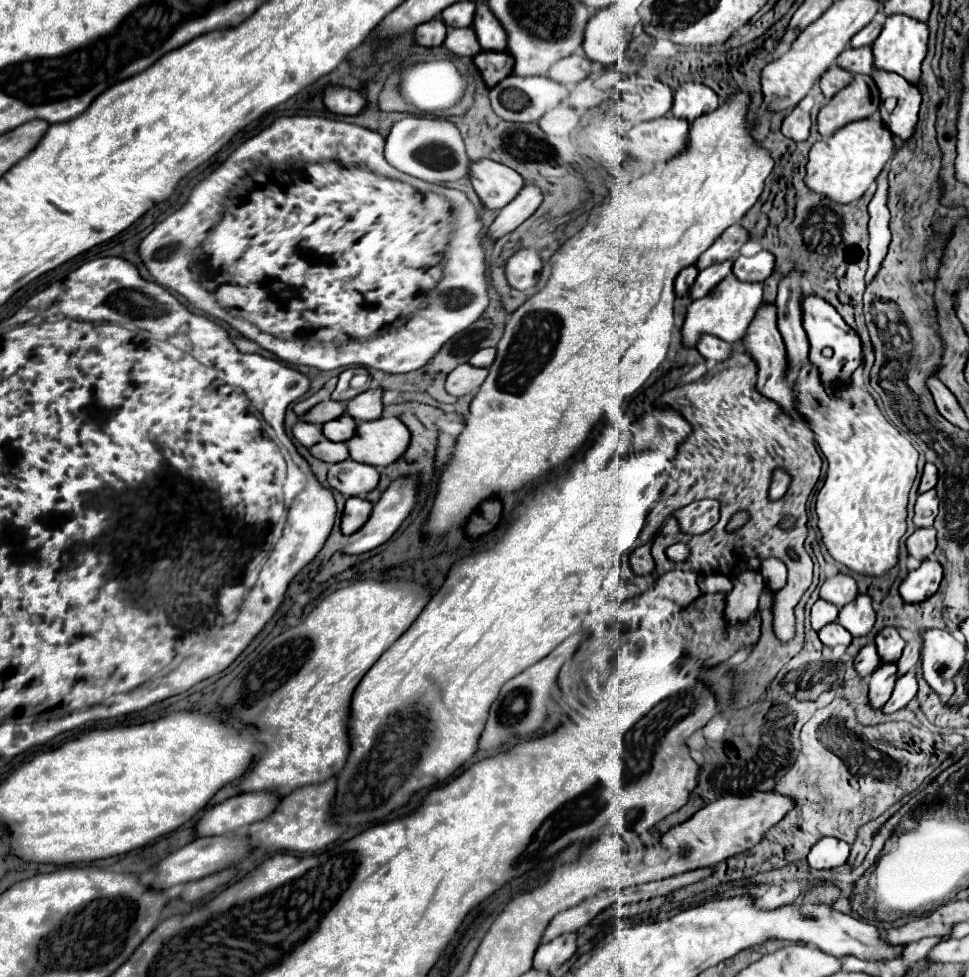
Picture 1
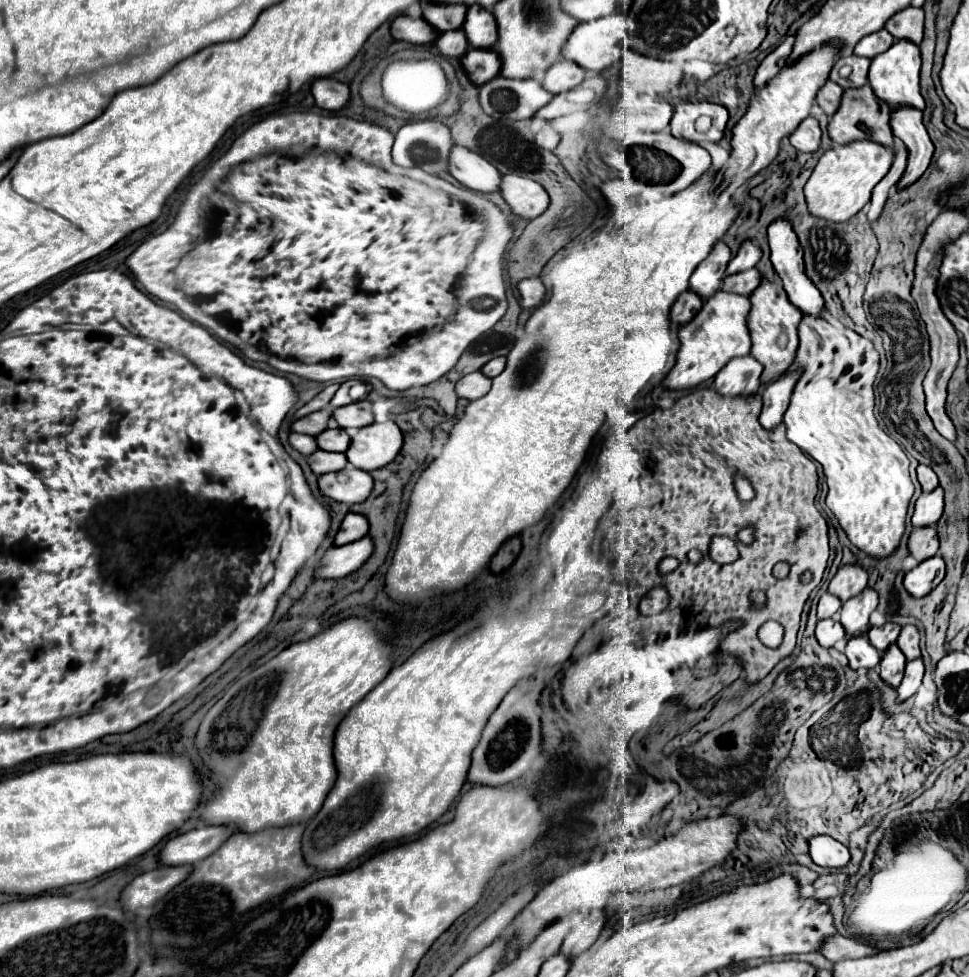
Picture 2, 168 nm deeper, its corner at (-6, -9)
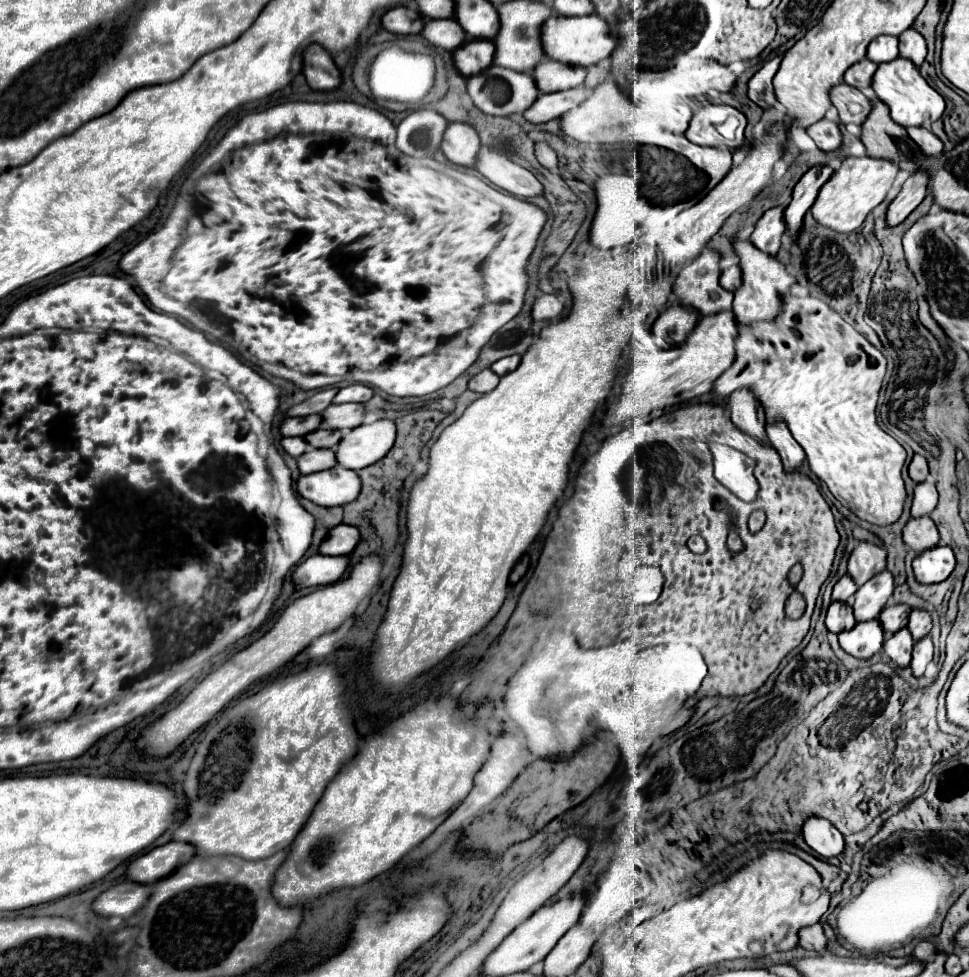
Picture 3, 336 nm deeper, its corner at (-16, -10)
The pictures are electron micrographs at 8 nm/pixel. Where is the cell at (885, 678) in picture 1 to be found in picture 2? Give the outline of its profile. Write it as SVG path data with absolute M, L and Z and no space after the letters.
M894 643L894 647L888 647L884 651L884 655L882 655L882 661L880 661L880 677L888 685L898 687L900 681L902 681L902 675L904 675L904 665L906 665L906 657L898 649L898 645Z

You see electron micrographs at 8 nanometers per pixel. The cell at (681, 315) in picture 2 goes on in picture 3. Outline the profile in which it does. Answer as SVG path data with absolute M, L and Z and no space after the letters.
M680 304L668 306L652 328L652 338L656 346L668 350L674 348L676 344L682 344L700 318L702 318L700 312L696 312L694 308L686 308Z

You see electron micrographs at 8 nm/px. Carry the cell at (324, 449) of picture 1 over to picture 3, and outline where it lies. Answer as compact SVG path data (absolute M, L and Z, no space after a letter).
M310 448L308 452L304 452L304 456L298 458L298 468L302 474L314 474L314 472L322 472L326 468L334 468L338 466L336 462L336 450L314 450Z

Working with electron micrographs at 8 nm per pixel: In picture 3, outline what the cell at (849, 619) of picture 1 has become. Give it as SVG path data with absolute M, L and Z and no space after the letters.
M888 570L880 572L880 576L874 576L868 580L868 584L860 586L856 590L852 608L854 608L854 618L858 622L870 622L876 620L882 608L886 606L888 598L892 596L892 574Z

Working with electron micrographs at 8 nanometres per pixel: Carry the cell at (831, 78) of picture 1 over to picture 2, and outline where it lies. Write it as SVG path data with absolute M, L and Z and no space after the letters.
M826 81L824 87L820 87L820 91L816 95L816 101L822 107L822 111L832 117L838 111L838 107L840 107L842 93L844 93L844 89L840 85L836 85L832 81Z

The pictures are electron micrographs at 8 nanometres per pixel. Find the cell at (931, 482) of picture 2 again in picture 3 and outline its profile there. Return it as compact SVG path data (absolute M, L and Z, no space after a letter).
M914 454L912 464L910 464L910 468L908 468L908 470L910 470L910 476L912 476L912 480L914 480L916 484L922 484L922 482L928 478L928 474L930 474L926 458L924 458L924 456L920 456L920 454Z

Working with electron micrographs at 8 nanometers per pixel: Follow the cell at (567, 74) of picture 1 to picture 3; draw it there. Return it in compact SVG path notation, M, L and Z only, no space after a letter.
M544 60L540 68L534 72L538 90L544 94L550 92L560 92L560 90L570 90L586 80L586 70L582 66L572 66L572 64L562 64L556 60Z

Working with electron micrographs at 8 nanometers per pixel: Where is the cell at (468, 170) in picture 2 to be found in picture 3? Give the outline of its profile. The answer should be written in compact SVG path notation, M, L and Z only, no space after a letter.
M448 124L442 144L444 156L464 168L476 168L478 152L480 152L480 138L478 132L468 124Z

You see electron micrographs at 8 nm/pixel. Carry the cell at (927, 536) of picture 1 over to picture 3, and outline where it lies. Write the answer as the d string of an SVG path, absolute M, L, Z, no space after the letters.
M922 516L922 518L912 518L906 528L904 528L904 542L910 546L914 552L922 554L940 542L940 532L932 518Z

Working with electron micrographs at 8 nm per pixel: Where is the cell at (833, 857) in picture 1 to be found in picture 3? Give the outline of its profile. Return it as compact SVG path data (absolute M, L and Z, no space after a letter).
M812 818L804 822L802 836L806 844L822 858L836 858L844 852L844 836L832 824L828 824L828 820Z

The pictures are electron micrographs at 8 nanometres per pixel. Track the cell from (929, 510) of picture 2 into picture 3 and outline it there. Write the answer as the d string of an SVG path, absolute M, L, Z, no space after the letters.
M930 478L924 484L916 484L914 500L912 500L912 518L930 516L938 506L938 490L936 482Z

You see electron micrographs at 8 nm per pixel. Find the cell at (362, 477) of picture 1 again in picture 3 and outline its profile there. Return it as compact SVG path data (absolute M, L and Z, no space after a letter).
M336 466L324 472L302 476L296 482L296 492L318 506L344 506L360 496L362 480L354 470Z

